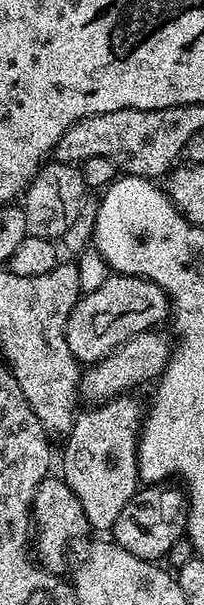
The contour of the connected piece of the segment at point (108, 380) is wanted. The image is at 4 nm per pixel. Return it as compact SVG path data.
M153 329L133 336L99 362L90 363L79 379L79 398L87 401L87 404L98 404L134 391L134 386L139 386L142 382L154 383L167 367L173 349L172 343L167 343L166 336L159 333L158 329Z

